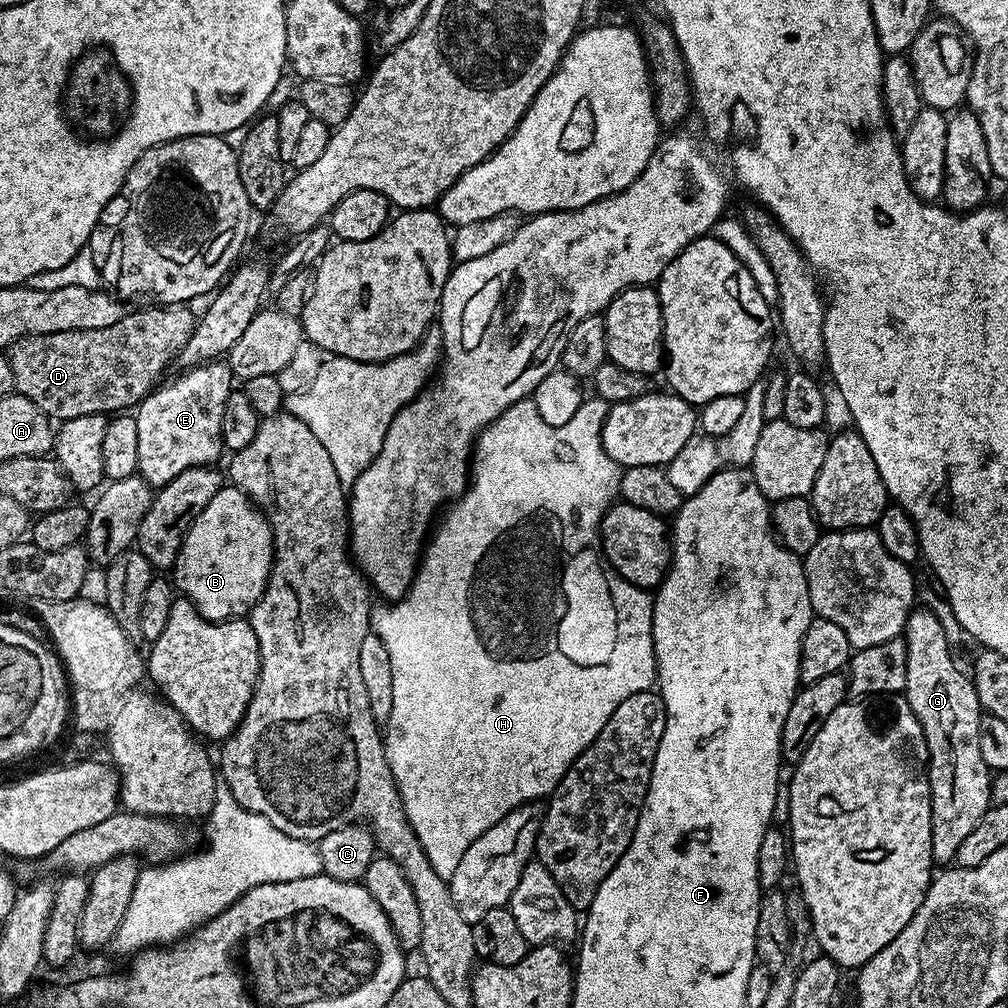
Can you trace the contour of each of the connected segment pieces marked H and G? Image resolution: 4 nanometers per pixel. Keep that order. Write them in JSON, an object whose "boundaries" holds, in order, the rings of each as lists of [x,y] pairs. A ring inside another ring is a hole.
{"boundaries":[[[[529,398],[514,402],[514,406],[510,406],[496,421],[484,427],[480,435],[477,436],[474,445],[474,455],[470,461],[470,483],[465,488],[464,495],[447,509],[449,512],[446,513],[447,511],[445,511],[443,513],[443,516],[445,516],[444,521],[440,524],[440,529],[438,529],[438,524],[435,531],[431,533],[407,594],[400,600],[395,601],[391,606],[384,606],[388,608],[380,608],[377,612],[375,609],[371,613],[371,631],[378,638],[382,638],[382,642],[390,654],[390,670],[394,670],[394,706],[390,710],[390,718],[386,725],[386,731],[383,733],[384,753],[388,759],[392,777],[396,780],[396,789],[400,792],[400,801],[404,807],[406,818],[412,827],[412,832],[420,840],[420,845],[430,862],[430,866],[434,866],[434,870],[438,870],[438,874],[446,881],[452,879],[454,870],[458,870],[458,862],[462,862],[462,854],[466,854],[466,850],[470,845],[479,836],[486,834],[486,830],[490,830],[490,826],[494,826],[494,822],[502,822],[502,818],[506,818],[506,814],[510,814],[510,810],[514,810],[518,806],[540,802],[552,795],[552,792],[558,786],[558,782],[562,782],[566,770],[570,770],[572,763],[591,746],[594,738],[598,738],[598,734],[602,730],[602,726],[606,726],[610,714],[614,714],[614,710],[618,710],[618,706],[622,706],[622,702],[626,702],[626,698],[630,698],[630,694],[647,692],[657,683],[656,655],[654,654],[654,642],[652,641],[653,597],[645,589],[634,586],[628,580],[623,580],[621,576],[617,576],[612,565],[606,562],[600,547],[600,523],[604,520],[604,515],[608,513],[614,501],[619,497],[620,473],[622,471],[620,465],[615,464],[610,458],[610,454],[606,454],[606,450],[600,441],[602,426],[609,407],[610,405],[602,399],[588,398],[578,407],[578,412],[574,414],[574,418],[571,418],[570,422],[566,422],[562,426],[550,426],[542,420],[534,400]]],[[[917,607],[908,615],[902,638],[906,642],[906,686],[902,696],[920,724],[922,741],[928,747],[932,765],[926,772],[932,791],[932,859],[948,866],[970,830],[982,822],[982,814],[993,803],[993,773],[982,762],[978,746],[982,709],[971,675],[952,661],[948,632],[928,608]]]]}

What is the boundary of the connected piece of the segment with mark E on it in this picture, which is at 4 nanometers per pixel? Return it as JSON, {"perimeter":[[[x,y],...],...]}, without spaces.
{"perimeter":[[[209,362],[197,364],[179,373],[177,380],[169,384],[161,383],[152,388],[148,395],[134,408],[134,415],[138,422],[138,475],[153,486],[169,484],[182,470],[202,468],[217,463],[220,452],[225,451],[222,438],[222,410],[226,406],[226,398],[234,390],[232,369],[224,362]]]}

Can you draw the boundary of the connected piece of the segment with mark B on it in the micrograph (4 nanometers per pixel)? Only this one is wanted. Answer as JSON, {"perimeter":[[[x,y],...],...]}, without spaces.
{"perimeter":[[[221,486],[214,498],[210,498],[202,514],[198,514],[198,518],[188,528],[176,555],[176,563],[170,569],[170,579],[175,591],[192,601],[206,619],[240,618],[258,603],[264,593],[273,555],[272,528],[268,525],[267,516],[248,499],[241,488]]]}

